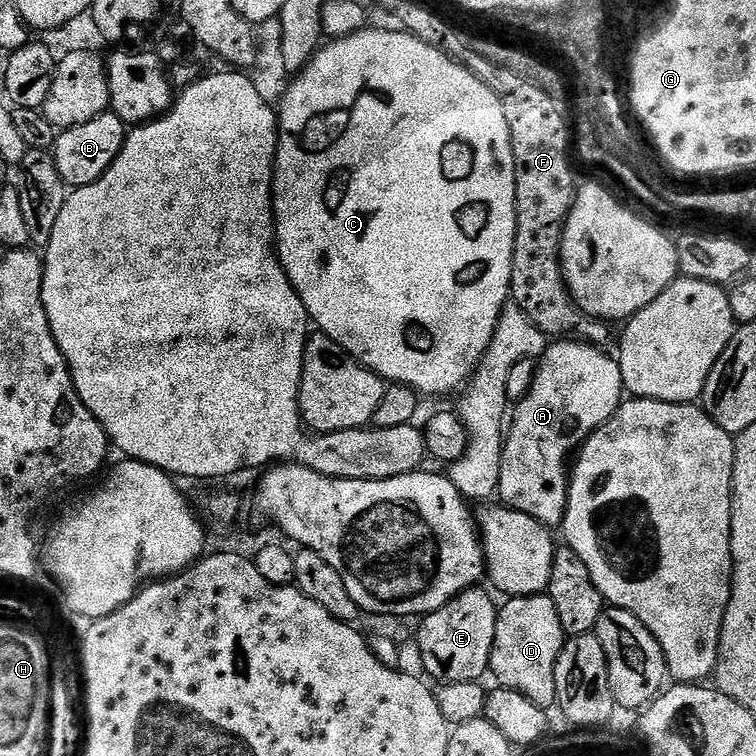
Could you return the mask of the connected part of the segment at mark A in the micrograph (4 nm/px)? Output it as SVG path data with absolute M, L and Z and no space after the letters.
M560 338L549 343L547 350L539 357L530 390L517 401L513 418L511 415L504 441L497 495L499 499L504 499L501 501L507 507L530 514L530 518L539 524L563 525L564 511L568 505L570 459L623 403L625 391L619 361L603 352L601 347L575 338Z

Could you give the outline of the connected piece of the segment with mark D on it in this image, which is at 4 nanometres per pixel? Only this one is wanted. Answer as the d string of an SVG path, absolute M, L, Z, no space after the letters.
M546 594L538 596L513 596L499 605L496 614L496 633L492 647L491 675L496 675L495 683L502 688L509 688L534 702L545 710L556 704L556 683L554 670L564 648L566 639L562 630L562 622L558 622L558 610L554 610L554 602Z

